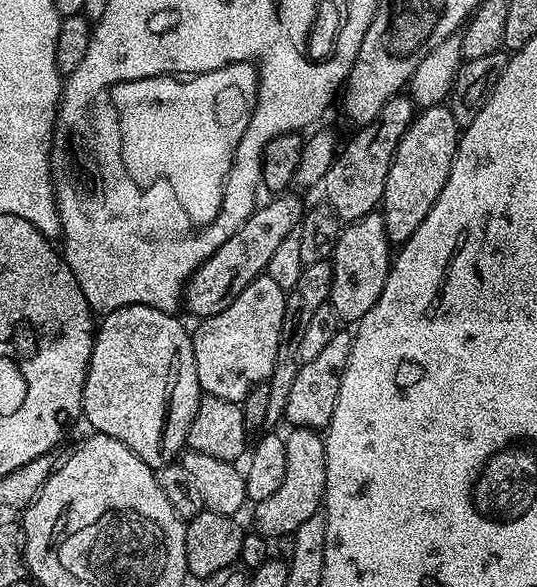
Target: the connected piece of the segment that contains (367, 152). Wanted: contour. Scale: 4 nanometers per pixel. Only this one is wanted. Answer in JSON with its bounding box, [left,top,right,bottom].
[322,93,414,221]

